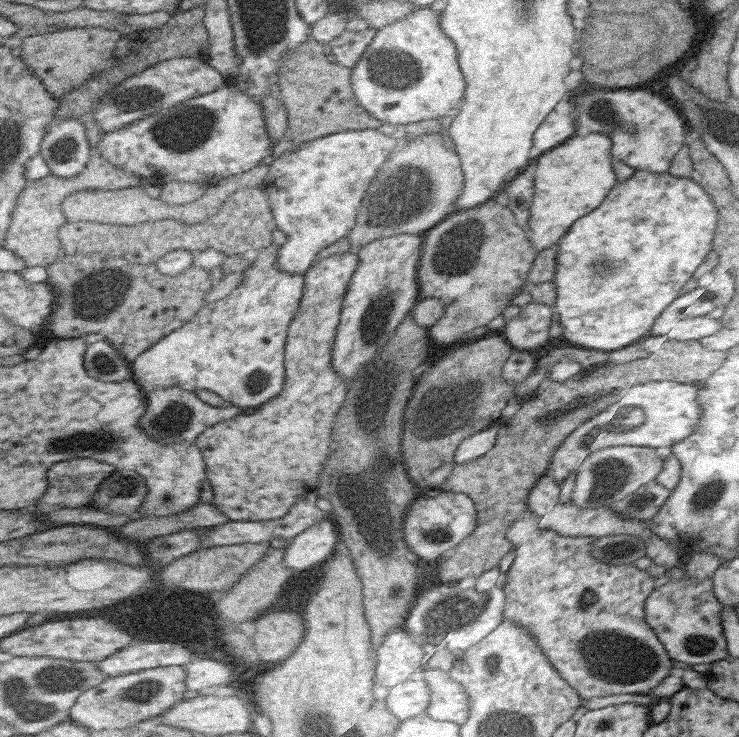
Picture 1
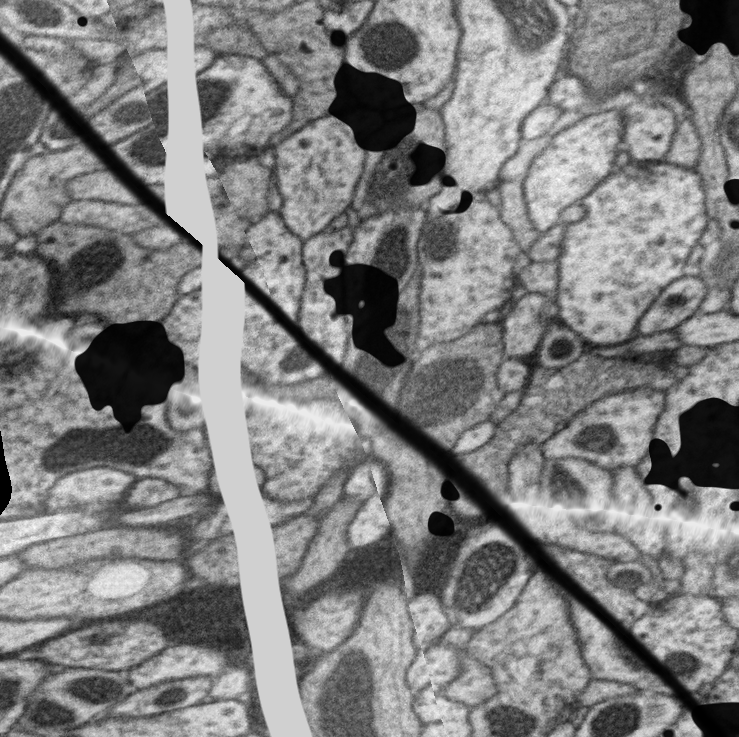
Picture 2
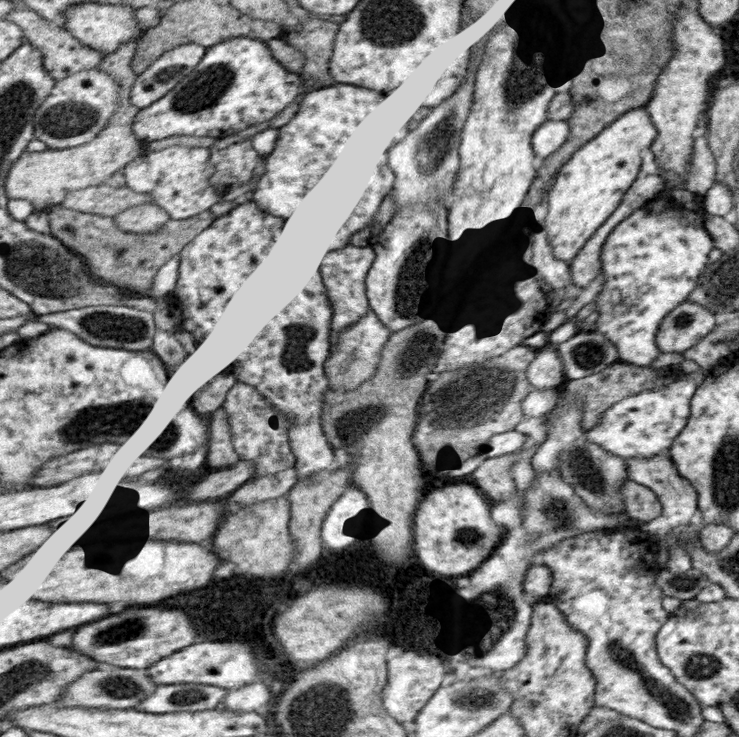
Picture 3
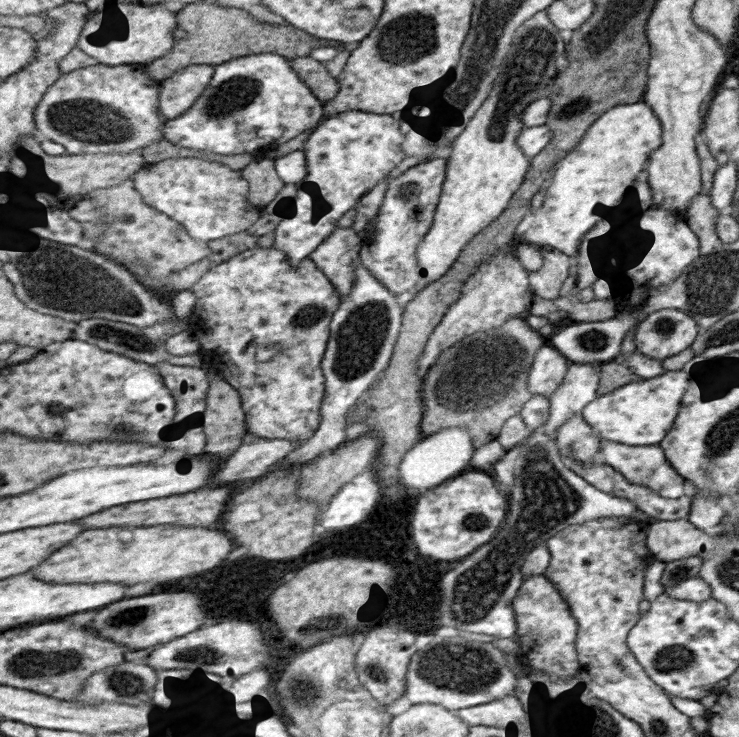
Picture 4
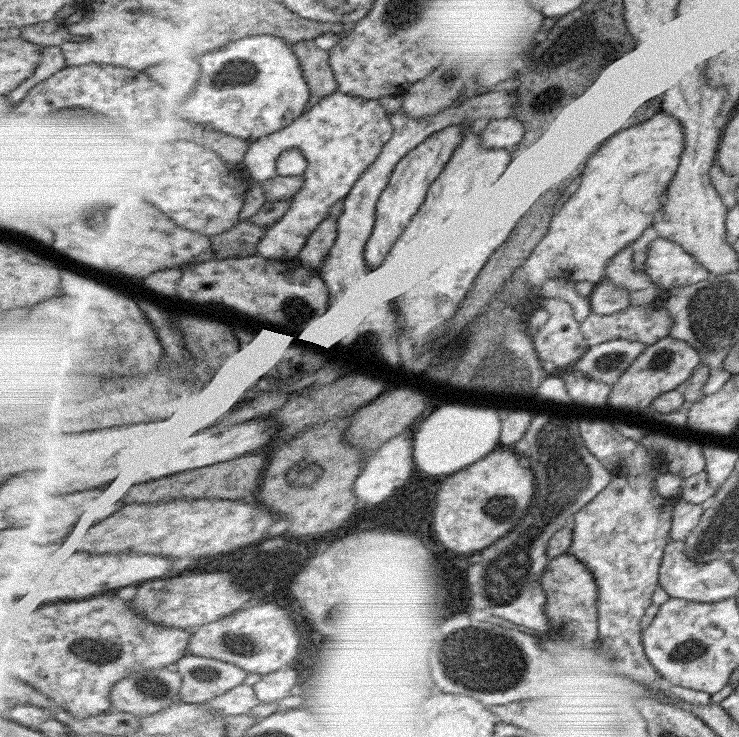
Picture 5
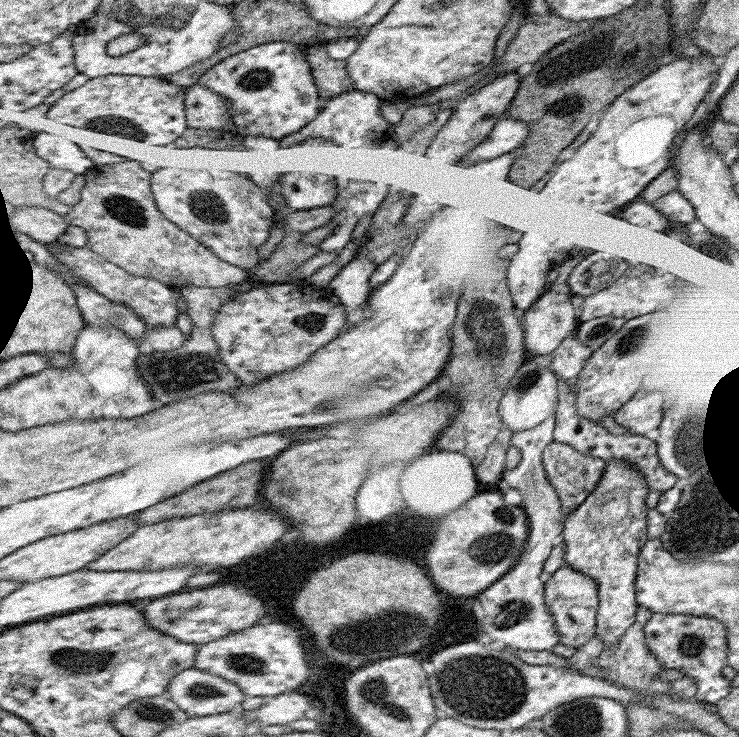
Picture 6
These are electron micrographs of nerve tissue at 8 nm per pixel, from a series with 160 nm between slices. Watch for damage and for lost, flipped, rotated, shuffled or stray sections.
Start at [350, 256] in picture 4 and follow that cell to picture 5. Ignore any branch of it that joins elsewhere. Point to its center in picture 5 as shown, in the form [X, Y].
[325, 238]

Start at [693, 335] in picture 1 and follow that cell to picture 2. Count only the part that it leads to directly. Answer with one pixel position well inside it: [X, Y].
[699, 330]

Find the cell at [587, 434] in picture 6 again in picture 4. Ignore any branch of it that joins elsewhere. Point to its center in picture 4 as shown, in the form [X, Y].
[646, 466]

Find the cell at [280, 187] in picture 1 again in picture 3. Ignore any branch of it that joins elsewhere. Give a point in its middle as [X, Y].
[314, 154]

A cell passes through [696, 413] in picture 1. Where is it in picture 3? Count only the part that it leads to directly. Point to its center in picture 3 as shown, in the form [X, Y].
[641, 425]

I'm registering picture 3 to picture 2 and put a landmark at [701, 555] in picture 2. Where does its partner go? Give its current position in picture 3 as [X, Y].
[724, 557]

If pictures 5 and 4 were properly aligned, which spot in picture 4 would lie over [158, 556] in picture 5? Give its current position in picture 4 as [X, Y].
[148, 569]

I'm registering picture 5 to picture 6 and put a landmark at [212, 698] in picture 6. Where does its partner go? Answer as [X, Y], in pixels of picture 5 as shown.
[224, 680]

